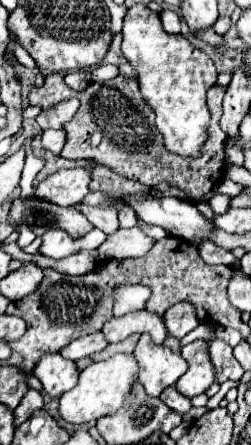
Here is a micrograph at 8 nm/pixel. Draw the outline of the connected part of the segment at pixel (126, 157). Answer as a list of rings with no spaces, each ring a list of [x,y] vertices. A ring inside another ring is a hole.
[[[55,73],[55,75],[49,75],[49,79],[45,79],[45,83],[41,87],[33,85],[29,89],[29,103],[37,105],[37,107],[41,107],[45,111],[45,109],[51,109],[57,103],[61,103],[65,99],[71,99],[71,97],[77,97],[81,101],[81,107],[75,113],[75,117],[63,125],[63,129],[67,131],[67,143],[65,143],[65,147],[61,151],[61,157],[65,157],[65,159],[93,159],[95,163],[111,167],[115,173],[119,173],[119,175],[123,175],[127,179],[139,181],[139,183],[143,183],[143,185],[147,185],[151,189],[155,185],[159,185],[159,183],[167,183],[171,187],[177,187],[177,189],[185,191],[189,197],[197,199],[197,197],[207,195],[213,189],[213,185],[217,183],[217,177],[219,177],[217,173],[223,173],[223,167],[225,167],[225,163],[223,163],[223,145],[225,145],[227,135],[219,127],[223,95],[225,95],[225,87],[219,87],[219,85],[213,85],[207,91],[207,107],[211,111],[211,123],[207,127],[207,143],[201,147],[201,155],[199,157],[179,157],[179,155],[175,155],[175,153],[171,153],[171,151],[167,151],[163,147],[163,137],[161,137],[159,129],[155,127],[155,113],[153,113],[153,109],[141,97],[137,81],[135,79],[127,79],[123,75],[117,75],[115,79],[103,81],[103,83],[93,81],[93,83],[87,85],[85,91],[75,91],[75,89],[71,89],[65,83],[65,79],[63,79],[61,73]],[[95,131],[99,131],[103,135],[103,141],[101,141],[99,147],[95,147],[95,143],[99,143],[99,139],[91,137],[91,133],[95,133]]]

